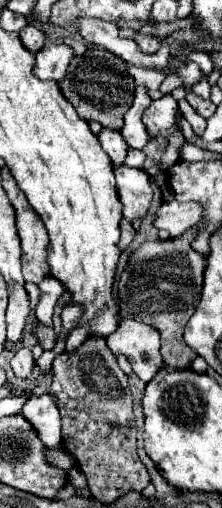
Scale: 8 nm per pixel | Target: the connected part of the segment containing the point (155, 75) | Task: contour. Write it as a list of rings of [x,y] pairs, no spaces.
[[[128,64],[128,72],[134,78],[136,86],[144,86],[148,90],[158,90],[160,82],[164,80],[162,70],[158,70],[158,68],[140,68],[140,66]]]

